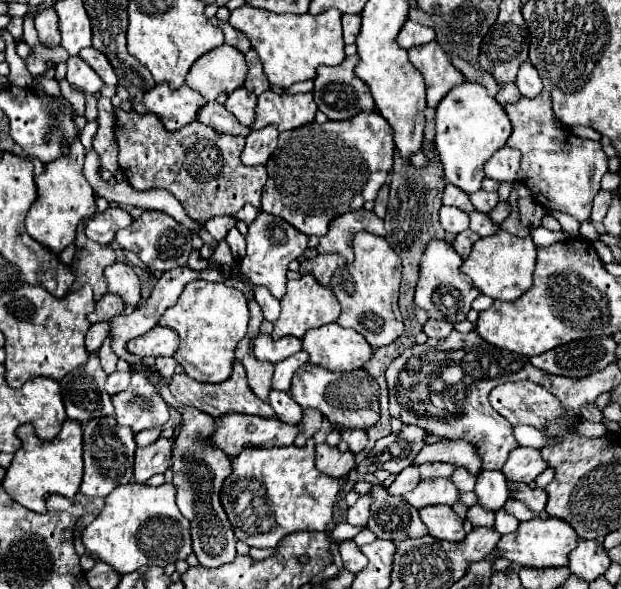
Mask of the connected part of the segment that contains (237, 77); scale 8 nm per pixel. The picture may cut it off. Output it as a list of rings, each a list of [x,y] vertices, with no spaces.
[[[224,43],[222,47],[202,55],[192,65],[186,85],[204,95],[206,101],[214,101],[220,93],[232,93],[234,89],[242,87],[246,73],[248,67],[244,55]]]

